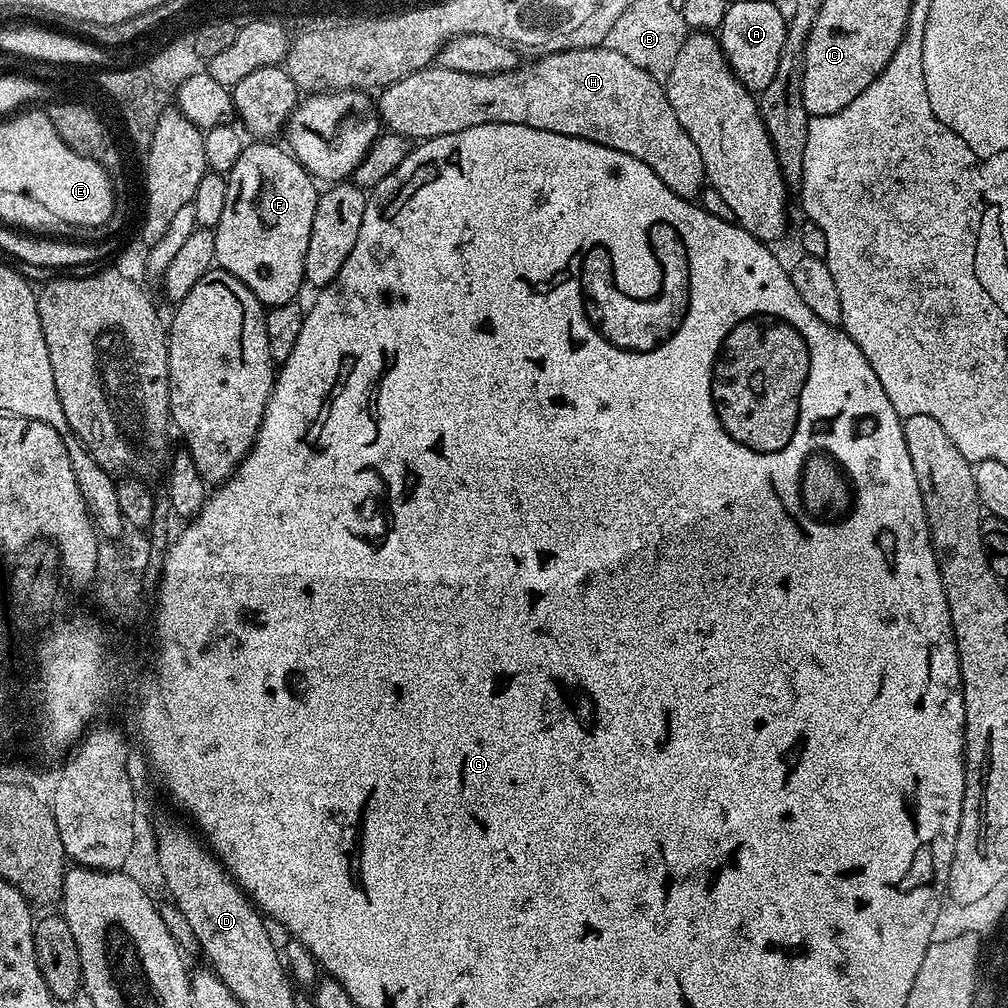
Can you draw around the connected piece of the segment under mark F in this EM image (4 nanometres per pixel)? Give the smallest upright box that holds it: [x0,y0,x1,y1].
[216,142,318,306]

